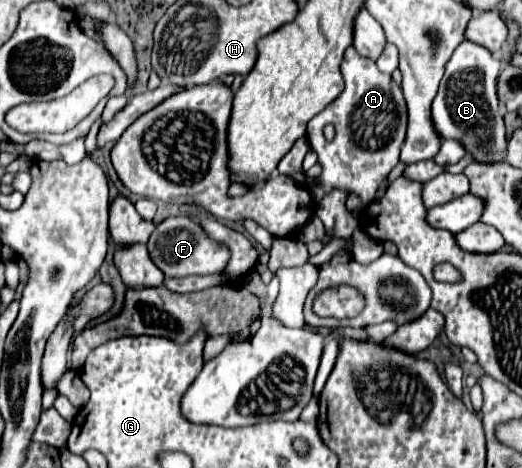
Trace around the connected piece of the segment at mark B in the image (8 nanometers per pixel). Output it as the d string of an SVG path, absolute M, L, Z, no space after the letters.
M464 40L446 64L440 90L432 102L432 120L440 136L464 140L464 144L468 144L468 154L478 162L502 160L500 154L506 150L504 116L496 94L500 68L502 64L492 56L492 52L488 52L488 48Z

